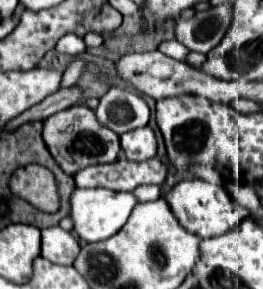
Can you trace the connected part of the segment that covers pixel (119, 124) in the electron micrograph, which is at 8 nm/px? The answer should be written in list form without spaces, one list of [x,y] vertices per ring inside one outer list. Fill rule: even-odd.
[[[111,87],[95,109],[99,123],[113,129],[117,135],[145,127],[149,121],[149,107],[141,95],[129,89]]]

